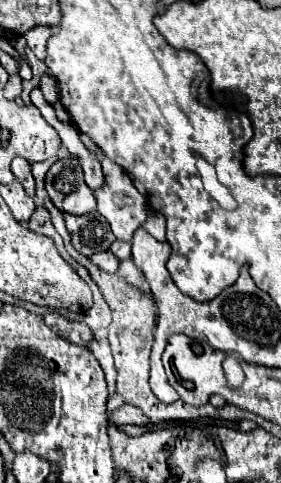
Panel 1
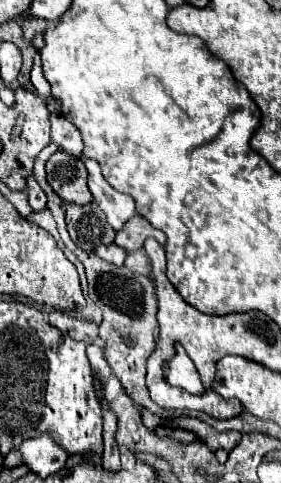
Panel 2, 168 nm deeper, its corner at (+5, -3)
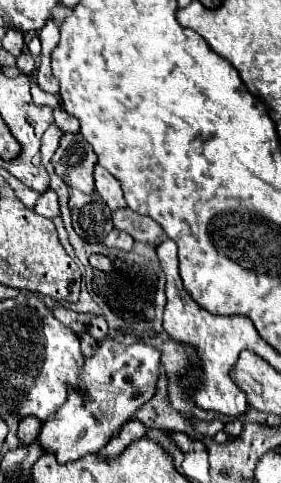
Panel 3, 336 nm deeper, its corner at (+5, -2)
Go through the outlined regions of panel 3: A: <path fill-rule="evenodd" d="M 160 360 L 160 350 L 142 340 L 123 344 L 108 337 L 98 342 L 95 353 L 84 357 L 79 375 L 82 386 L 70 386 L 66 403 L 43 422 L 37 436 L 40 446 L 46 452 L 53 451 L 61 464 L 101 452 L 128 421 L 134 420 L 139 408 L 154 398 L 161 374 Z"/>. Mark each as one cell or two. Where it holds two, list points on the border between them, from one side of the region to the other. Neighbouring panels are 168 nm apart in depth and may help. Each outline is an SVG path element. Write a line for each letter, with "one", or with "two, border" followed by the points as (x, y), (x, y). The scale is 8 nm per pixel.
A: one

